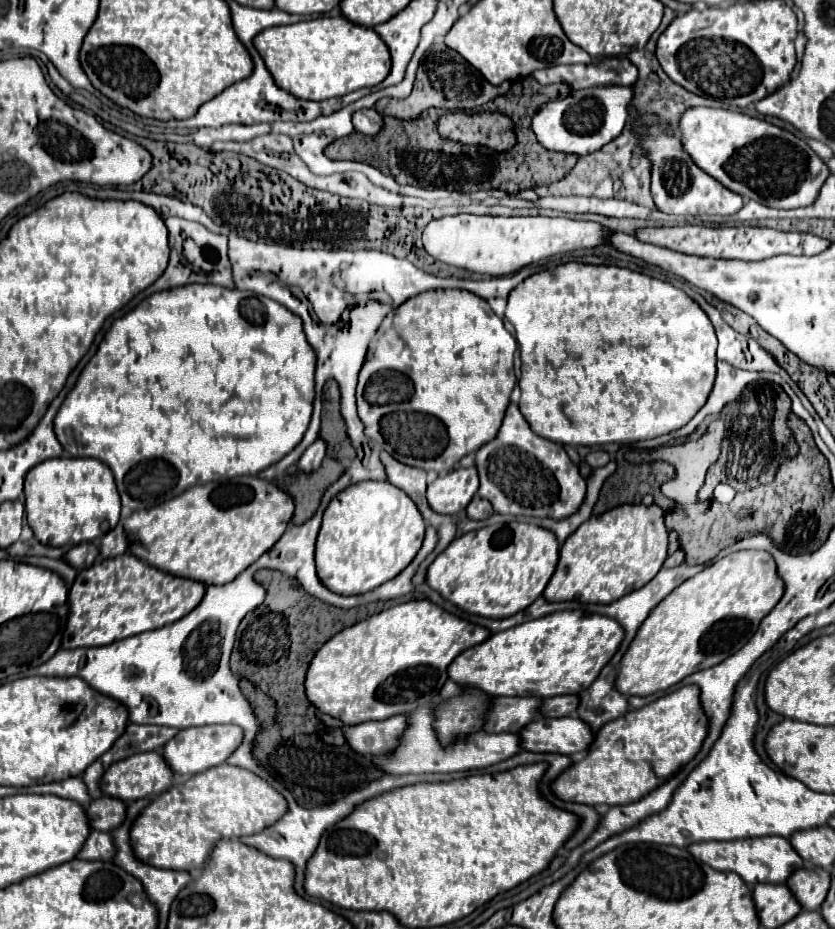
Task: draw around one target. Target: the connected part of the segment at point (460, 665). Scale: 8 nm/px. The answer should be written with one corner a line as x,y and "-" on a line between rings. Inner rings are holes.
557,611
507,631
493,633
485,643
469,647
449,667
457,685
479,689
487,695
555,697
587,689
601,667
615,655
623,639
617,621
585,611

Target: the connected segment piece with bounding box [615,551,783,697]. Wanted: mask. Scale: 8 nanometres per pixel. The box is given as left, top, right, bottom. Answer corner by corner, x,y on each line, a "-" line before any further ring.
737,551
711,563
693,579
681,583
645,619
619,663
617,691
627,697
667,691
687,675
725,661
751,639
761,619
781,597
783,581
777,575
773,557
765,551

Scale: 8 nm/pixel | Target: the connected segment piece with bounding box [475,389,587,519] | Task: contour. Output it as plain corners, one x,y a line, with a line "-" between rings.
519,389
511,395
511,403
497,437
475,453
475,467
481,483
479,495
501,515
567,519
581,507
587,483
579,475
579,467
565,453
563,445
543,439
531,431
517,403

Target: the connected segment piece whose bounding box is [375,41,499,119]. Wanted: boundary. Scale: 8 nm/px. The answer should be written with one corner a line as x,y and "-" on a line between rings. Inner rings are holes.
443,41
433,43
429,51
421,57
417,79
413,85
413,91
407,99
379,99
375,103
375,109
381,115
389,115
395,119
415,119
429,107
439,109
475,109
485,105
487,101
495,99
499,95
499,87
491,85
475,67
471,67
457,51
449,49

